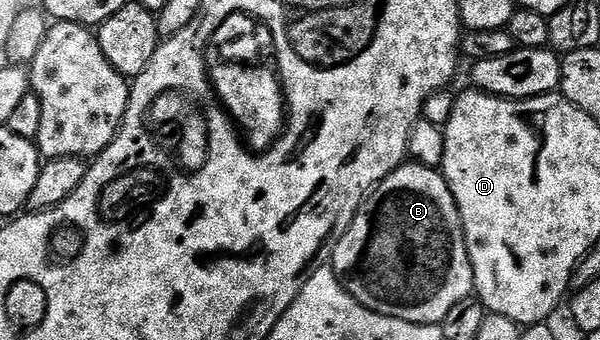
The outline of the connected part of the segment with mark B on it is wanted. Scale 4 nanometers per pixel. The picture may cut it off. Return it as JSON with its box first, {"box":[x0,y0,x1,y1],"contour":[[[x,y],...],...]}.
{"box":[332,161,474,324],"contour":[[[410,161],[395,169],[387,179],[369,192],[358,206],[353,221],[333,244],[332,266],[338,280],[360,305],[381,315],[413,323],[442,324],[444,317],[460,301],[471,298],[474,274],[466,248],[462,218],[450,186],[441,170]]]}

